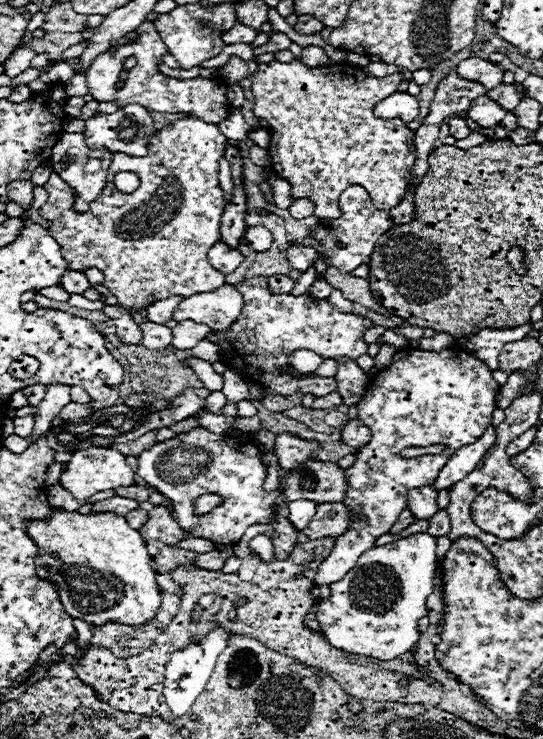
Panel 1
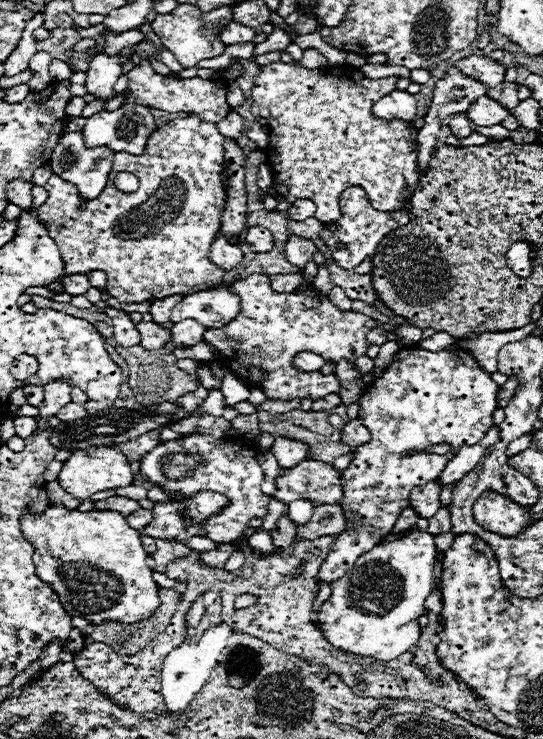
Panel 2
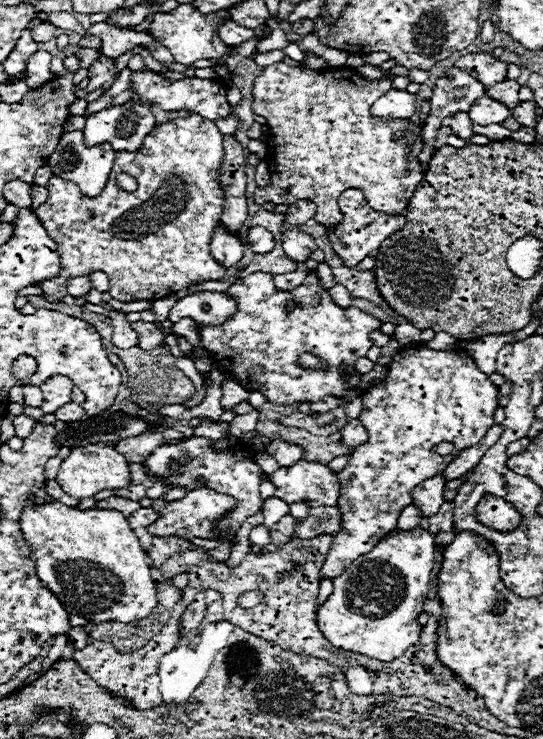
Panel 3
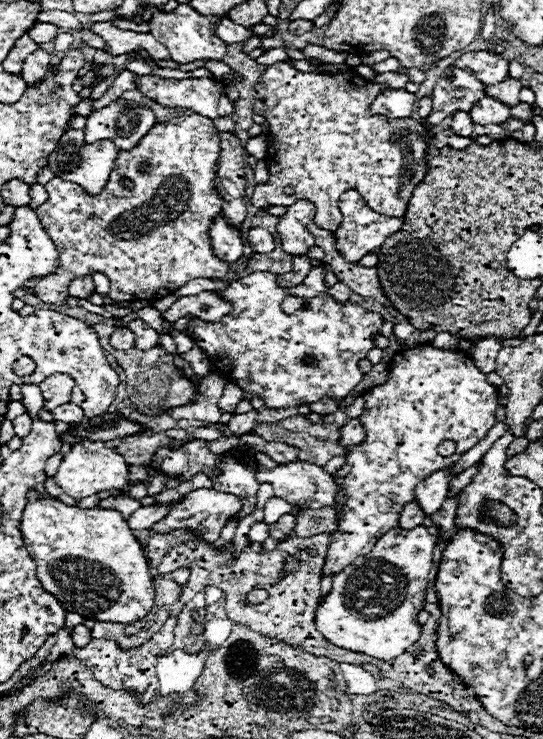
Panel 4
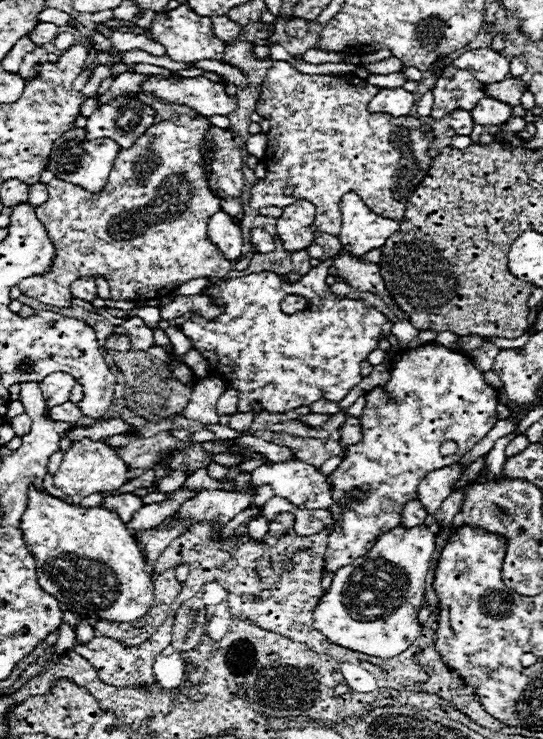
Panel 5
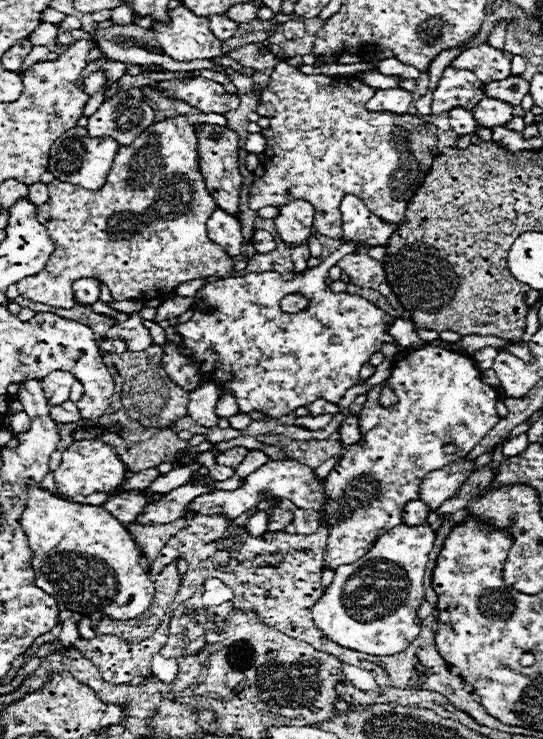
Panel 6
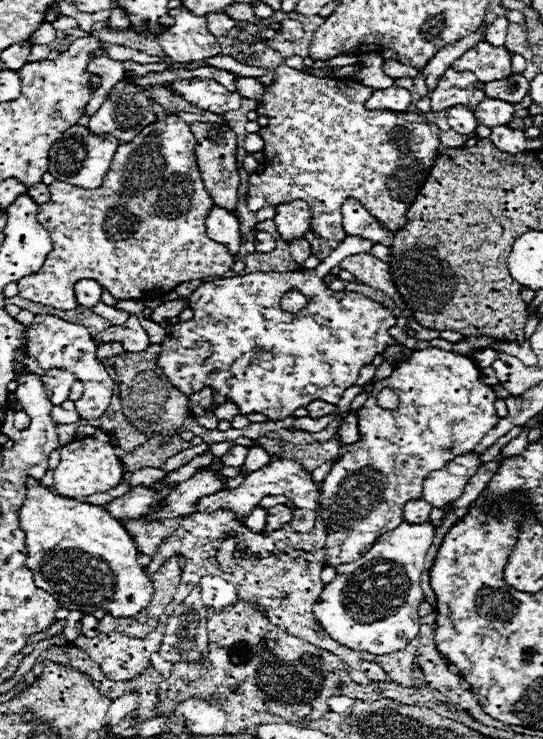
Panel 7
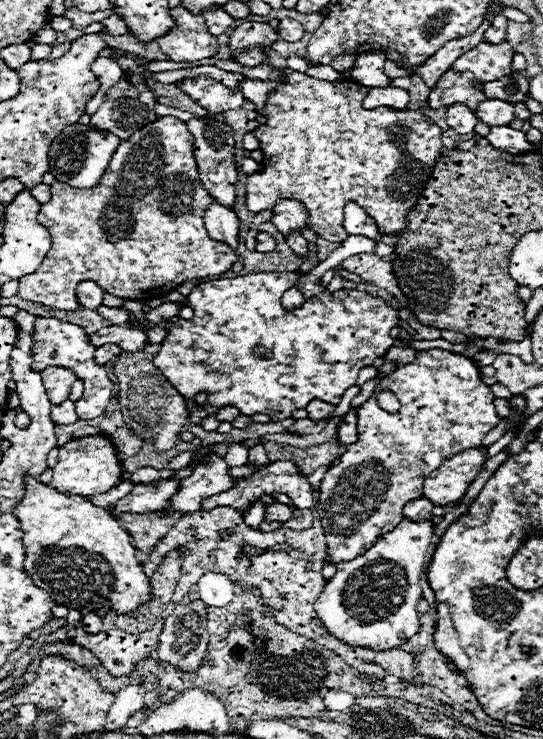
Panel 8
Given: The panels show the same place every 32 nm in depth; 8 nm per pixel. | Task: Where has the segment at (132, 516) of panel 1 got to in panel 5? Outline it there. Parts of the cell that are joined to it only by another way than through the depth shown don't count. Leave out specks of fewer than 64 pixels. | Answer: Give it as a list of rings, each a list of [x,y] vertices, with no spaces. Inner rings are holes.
[[[174,490],[168,494],[168,498],[164,502],[158,502],[158,504],[148,504],[148,506],[142,506],[138,510],[138,514],[132,518],[132,522],[128,522],[130,528],[140,528],[140,526],[156,526],[156,524],[162,524],[166,522],[172,514],[176,514],[176,510],[186,502],[190,500],[196,492],[200,490]]]

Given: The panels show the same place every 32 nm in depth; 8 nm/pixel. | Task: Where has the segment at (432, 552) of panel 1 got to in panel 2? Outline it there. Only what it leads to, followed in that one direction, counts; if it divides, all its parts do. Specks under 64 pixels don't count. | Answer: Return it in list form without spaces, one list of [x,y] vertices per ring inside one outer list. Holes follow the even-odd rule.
[[[412,530],[396,540],[374,546],[342,578],[332,582],[330,598],[316,612],[320,632],[340,650],[382,662],[398,658],[420,638],[418,618],[426,614],[424,602],[432,592],[434,562],[434,536],[424,530]]]

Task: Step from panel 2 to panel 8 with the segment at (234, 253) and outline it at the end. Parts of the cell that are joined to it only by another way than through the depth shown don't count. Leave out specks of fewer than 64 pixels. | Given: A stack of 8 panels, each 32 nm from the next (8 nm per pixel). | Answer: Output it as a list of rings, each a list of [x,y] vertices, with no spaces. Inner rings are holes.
[[[212,200],[204,212],[204,224],[212,238],[228,242],[228,246],[232,246],[234,250],[238,248],[238,218],[232,208]]]

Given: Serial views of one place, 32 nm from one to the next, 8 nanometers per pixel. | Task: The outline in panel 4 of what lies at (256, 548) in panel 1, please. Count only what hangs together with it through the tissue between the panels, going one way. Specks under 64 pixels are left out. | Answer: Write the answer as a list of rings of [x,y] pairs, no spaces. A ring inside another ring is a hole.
[[[254,522],[254,524],[250,526],[250,534],[248,534],[248,538],[250,538],[252,542],[264,544],[264,540],[268,538],[268,524],[266,524],[266,522]]]

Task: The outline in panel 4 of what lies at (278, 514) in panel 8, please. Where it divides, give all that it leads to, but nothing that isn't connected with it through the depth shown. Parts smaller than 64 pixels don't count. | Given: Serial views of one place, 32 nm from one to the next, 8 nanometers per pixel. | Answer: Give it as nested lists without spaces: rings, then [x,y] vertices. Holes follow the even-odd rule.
[[[282,514],[274,524],[270,524],[270,536],[274,540],[280,540],[280,538],[286,538],[292,534],[294,530],[294,516],[292,514]]]

